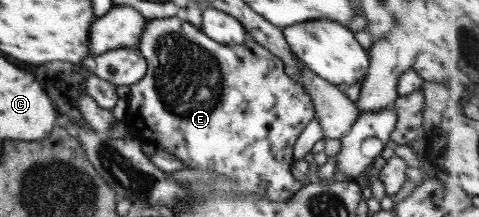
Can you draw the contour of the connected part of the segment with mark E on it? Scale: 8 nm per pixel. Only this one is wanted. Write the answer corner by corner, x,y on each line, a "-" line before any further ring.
177,17
151,19
145,22
141,29
141,37
137,49
146,62
145,75
129,86
129,93
126,97
125,123
132,129
134,139
140,139
147,142
155,142
165,153
173,155
184,163
185,168
199,168
201,170
211,170
221,176
229,176
225,182
239,184
241,190
251,190
253,194
259,194
269,199
269,201
287,200
294,192
297,192
301,186
299,182
293,180
290,170
293,160
292,149
295,140
300,136
303,127
314,118
313,105
310,97
304,91
304,88
289,79
283,70
283,62
273,56
269,50
265,50
261,44
257,44
251,36
247,35
241,44
225,45
211,40
203,31
194,27
187,21
181,21

